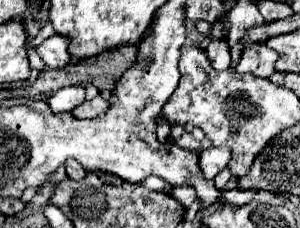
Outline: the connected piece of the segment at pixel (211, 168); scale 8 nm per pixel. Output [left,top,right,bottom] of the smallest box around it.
[200,147,232,179]

